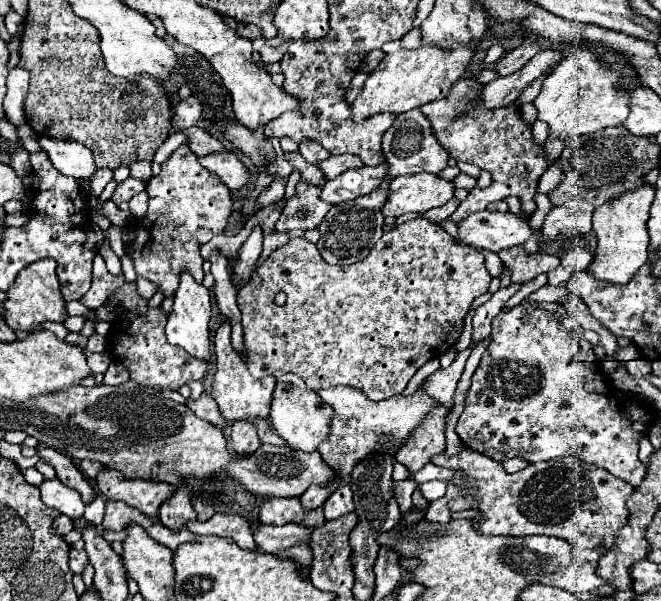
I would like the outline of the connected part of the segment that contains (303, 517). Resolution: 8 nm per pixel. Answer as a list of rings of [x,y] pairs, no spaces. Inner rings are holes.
[[[266,499],[260,505],[258,517],[262,523],[270,525],[286,525],[286,523],[302,523],[302,525],[320,525],[324,521],[322,509],[314,509],[312,513],[304,513],[298,499]]]

